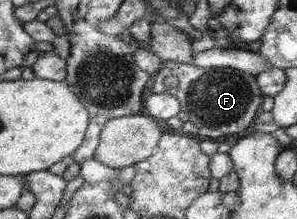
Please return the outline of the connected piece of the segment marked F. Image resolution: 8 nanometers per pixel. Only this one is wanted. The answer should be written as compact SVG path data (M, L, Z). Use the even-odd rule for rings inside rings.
M174 61L164 62L163 68L153 76L147 93L170 93L174 97L178 97L180 105L182 105L182 112L188 114L188 120L197 128L207 125L220 130L223 134L240 134L242 131L246 131L248 127L251 127L255 117L261 112L262 102L265 98L257 82L257 76L251 73L240 71L233 67L203 68L197 66L195 63L178 63ZM168 77L175 77L178 84L175 87L166 85Z

